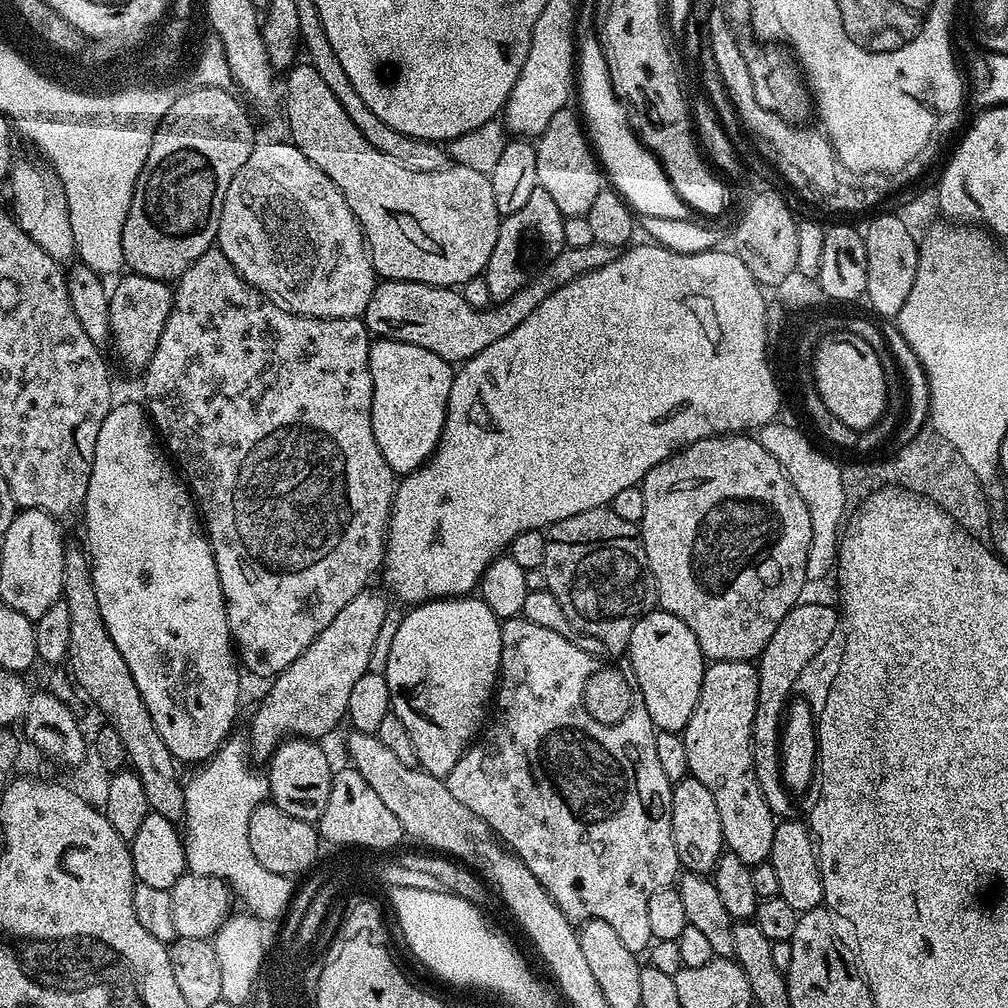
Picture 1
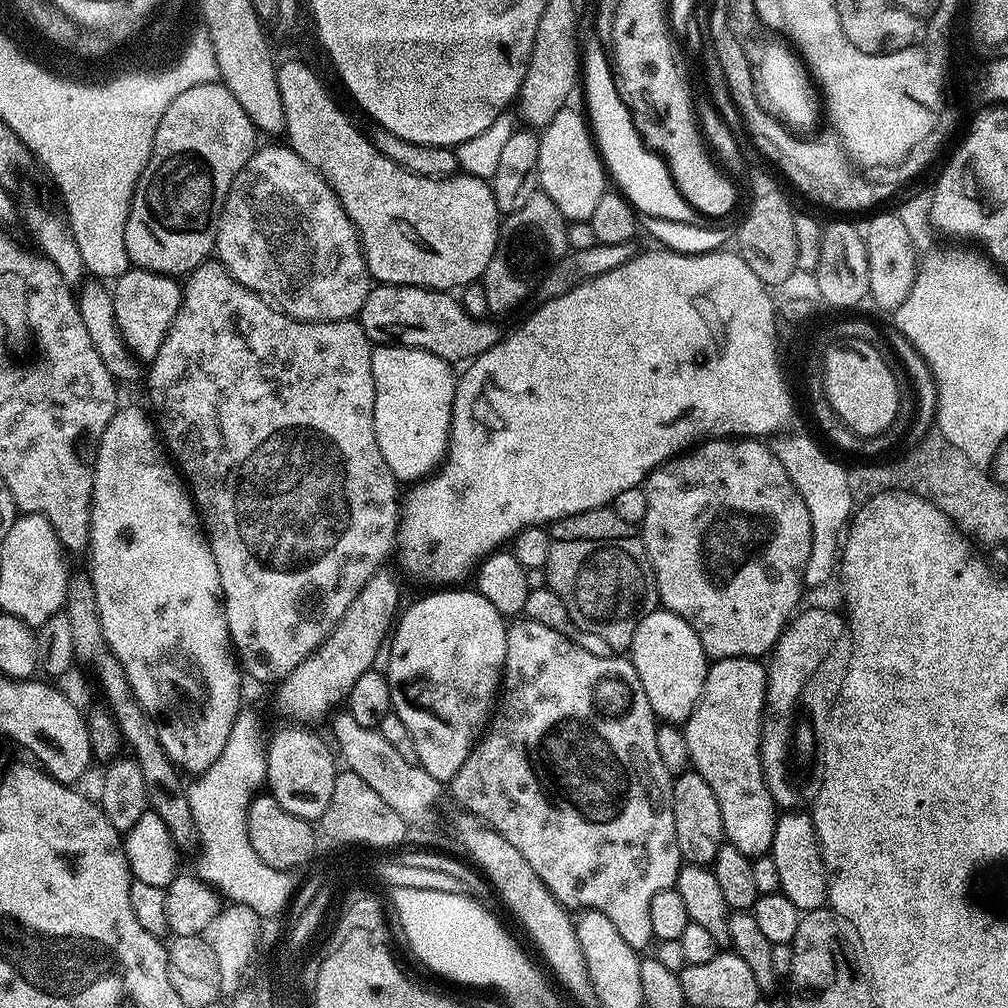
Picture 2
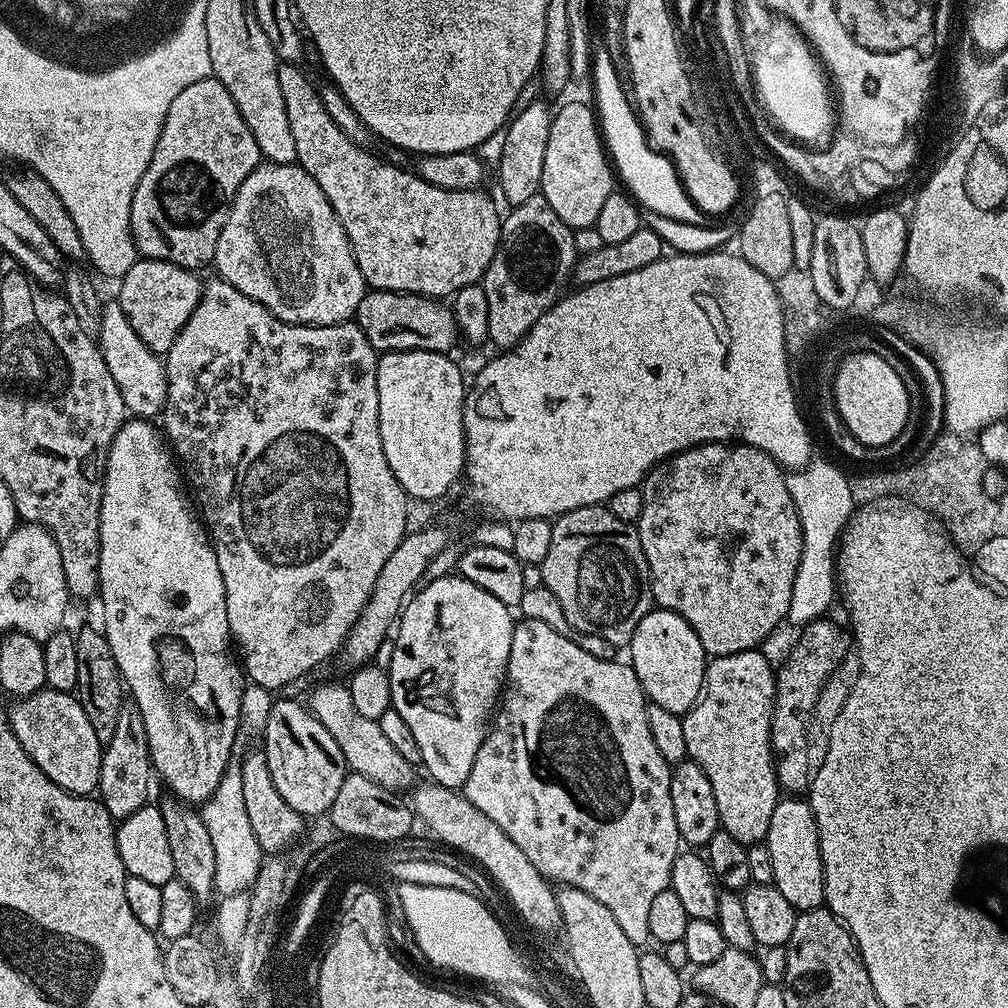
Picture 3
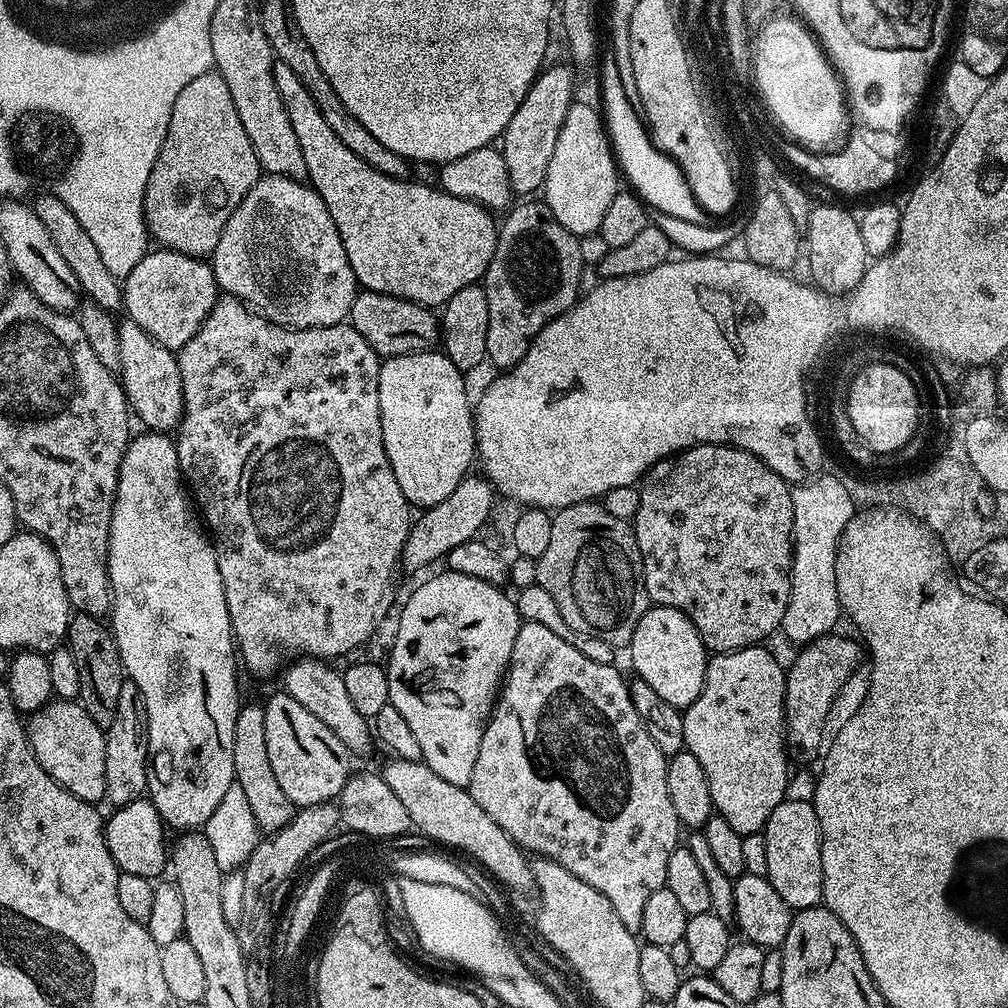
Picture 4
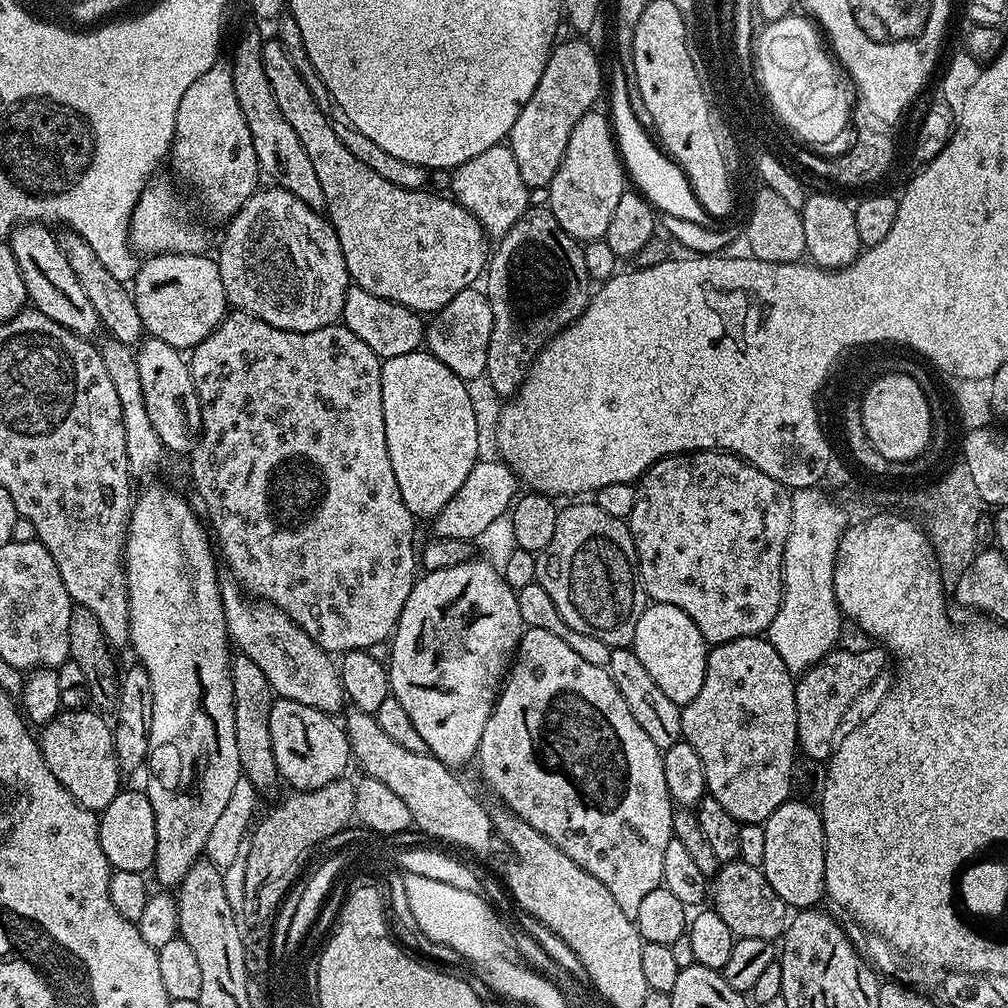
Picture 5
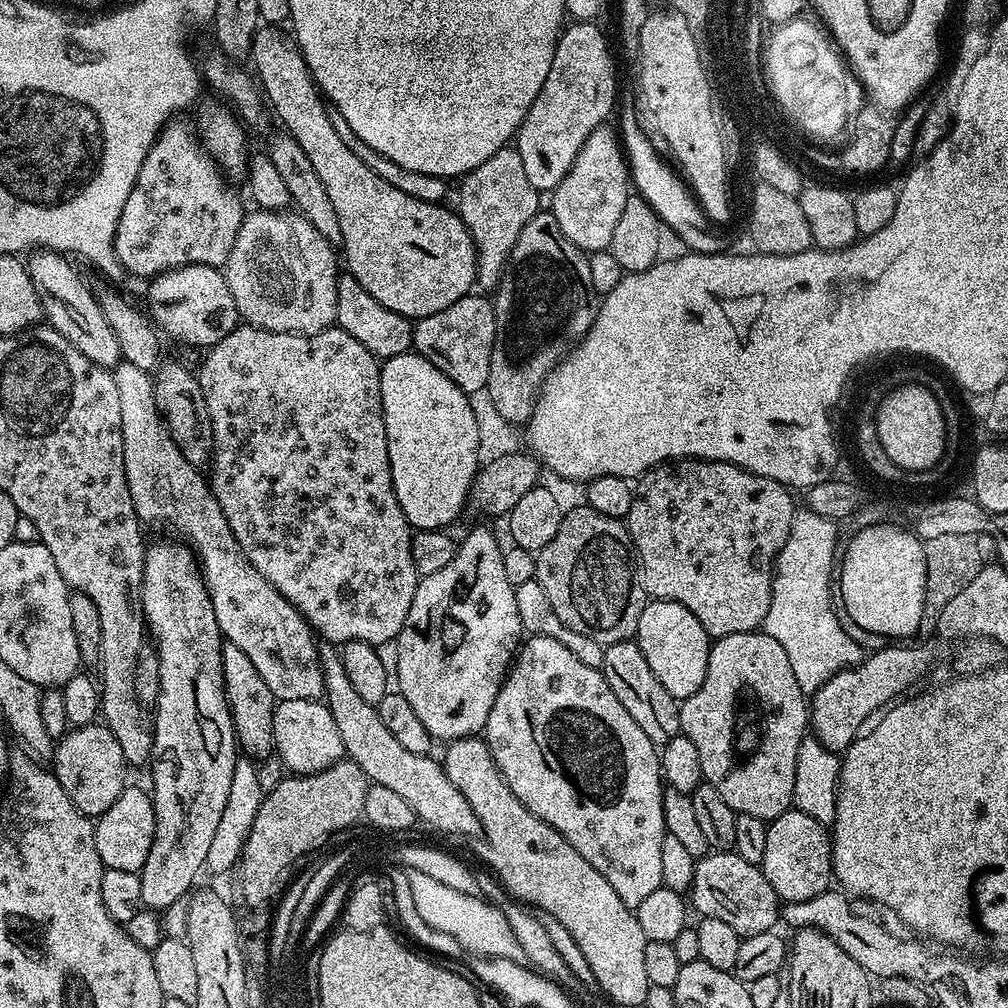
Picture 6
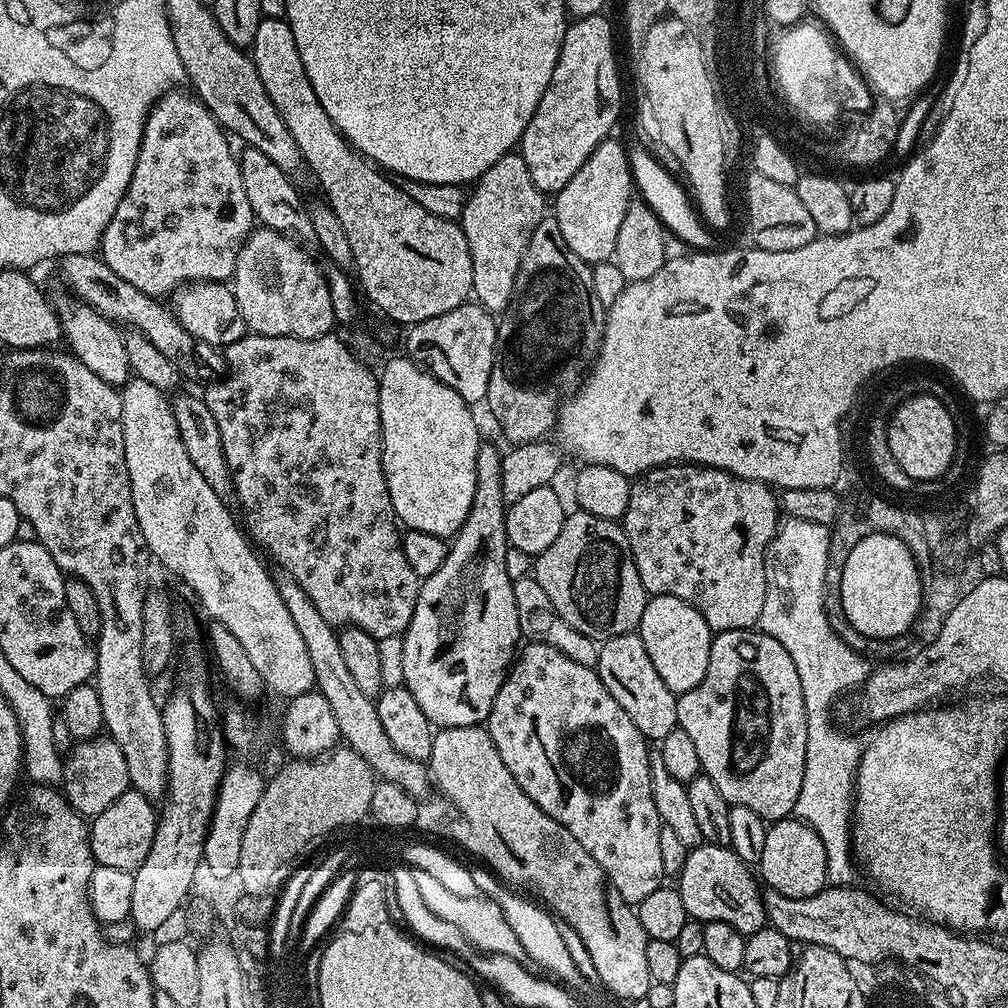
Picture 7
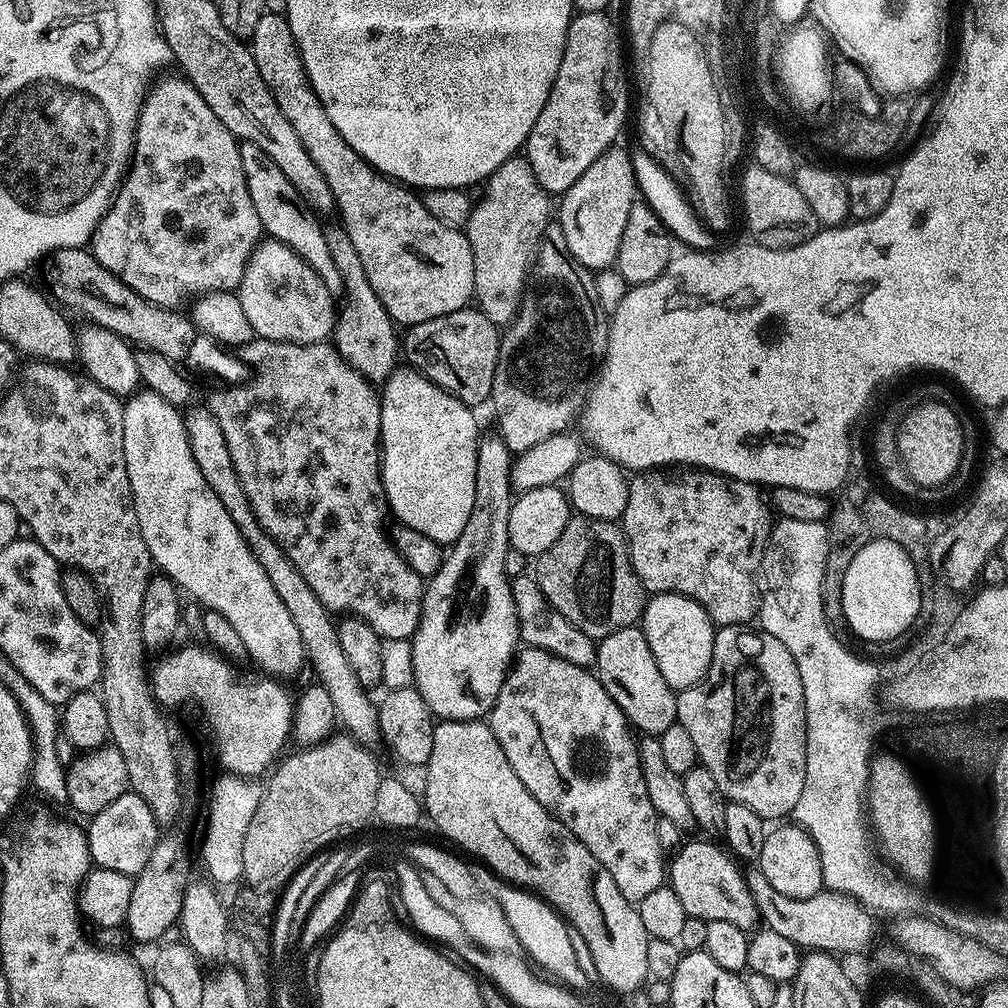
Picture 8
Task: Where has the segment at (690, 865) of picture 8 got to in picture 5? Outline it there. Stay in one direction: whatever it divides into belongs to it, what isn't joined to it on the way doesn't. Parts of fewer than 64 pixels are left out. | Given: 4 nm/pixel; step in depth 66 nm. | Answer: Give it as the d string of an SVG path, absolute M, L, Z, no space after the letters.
M742 859L727 861L716 873L710 888L710 904L737 938L779 941L790 919L788 905L774 894L774 886L766 882L763 871Z

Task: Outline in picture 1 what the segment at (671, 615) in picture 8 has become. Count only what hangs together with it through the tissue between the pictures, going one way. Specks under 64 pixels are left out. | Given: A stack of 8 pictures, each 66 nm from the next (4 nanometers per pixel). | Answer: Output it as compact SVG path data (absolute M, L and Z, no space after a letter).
M663 610L649 612L630 634L626 660L632 663L630 672L640 688L652 723L661 732L683 733L690 714L694 714L706 667L704 651L698 646L698 638L690 634L690 626Z

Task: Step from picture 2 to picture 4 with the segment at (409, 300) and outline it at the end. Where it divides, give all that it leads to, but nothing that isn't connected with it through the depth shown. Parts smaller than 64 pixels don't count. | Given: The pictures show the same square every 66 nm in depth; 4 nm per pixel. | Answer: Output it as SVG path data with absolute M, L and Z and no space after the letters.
M367 290L357 291L352 309L348 312L348 320L381 358L429 351L435 345L432 343L435 340L437 343L442 336L437 313L431 307Z

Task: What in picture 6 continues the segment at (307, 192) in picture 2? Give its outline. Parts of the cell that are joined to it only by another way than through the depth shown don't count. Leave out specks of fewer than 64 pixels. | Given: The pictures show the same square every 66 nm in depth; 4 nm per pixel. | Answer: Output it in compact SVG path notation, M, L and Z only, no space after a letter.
M249 211L245 215L238 230L238 238L234 238L228 263L222 268L226 282L230 286L230 294L234 294L241 321L262 330L297 332L300 336L312 336L315 332L333 327L338 306L337 249L330 242L326 242L326 238L322 238L322 234L314 230L314 226L310 226L307 218L295 211L255 211Z

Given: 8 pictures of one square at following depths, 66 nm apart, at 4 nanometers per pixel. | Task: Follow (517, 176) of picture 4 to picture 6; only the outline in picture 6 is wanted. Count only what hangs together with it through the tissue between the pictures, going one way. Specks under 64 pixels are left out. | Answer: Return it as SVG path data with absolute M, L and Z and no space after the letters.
M572 22L560 33L560 40L554 50L554 62L550 62L550 74L538 90L538 98L530 106L526 118L520 124L520 130L514 137L514 147L522 154L522 167L526 169L526 178L541 194L551 193L566 178L570 166L578 158L588 135L601 127L616 104L616 68L612 65L612 52L608 49L608 40L596 22Z

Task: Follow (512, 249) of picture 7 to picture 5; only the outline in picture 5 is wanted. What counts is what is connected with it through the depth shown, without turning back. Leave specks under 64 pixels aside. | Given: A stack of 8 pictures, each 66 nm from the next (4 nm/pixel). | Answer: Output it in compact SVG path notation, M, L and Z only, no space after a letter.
M501 142L490 146L490 150L482 150L470 162L462 162L451 169L452 192L456 203L460 204L484 227L484 234L489 238L504 236L518 222L518 218L530 207L530 190L526 182L522 182L522 174L518 171L518 162L507 143Z

